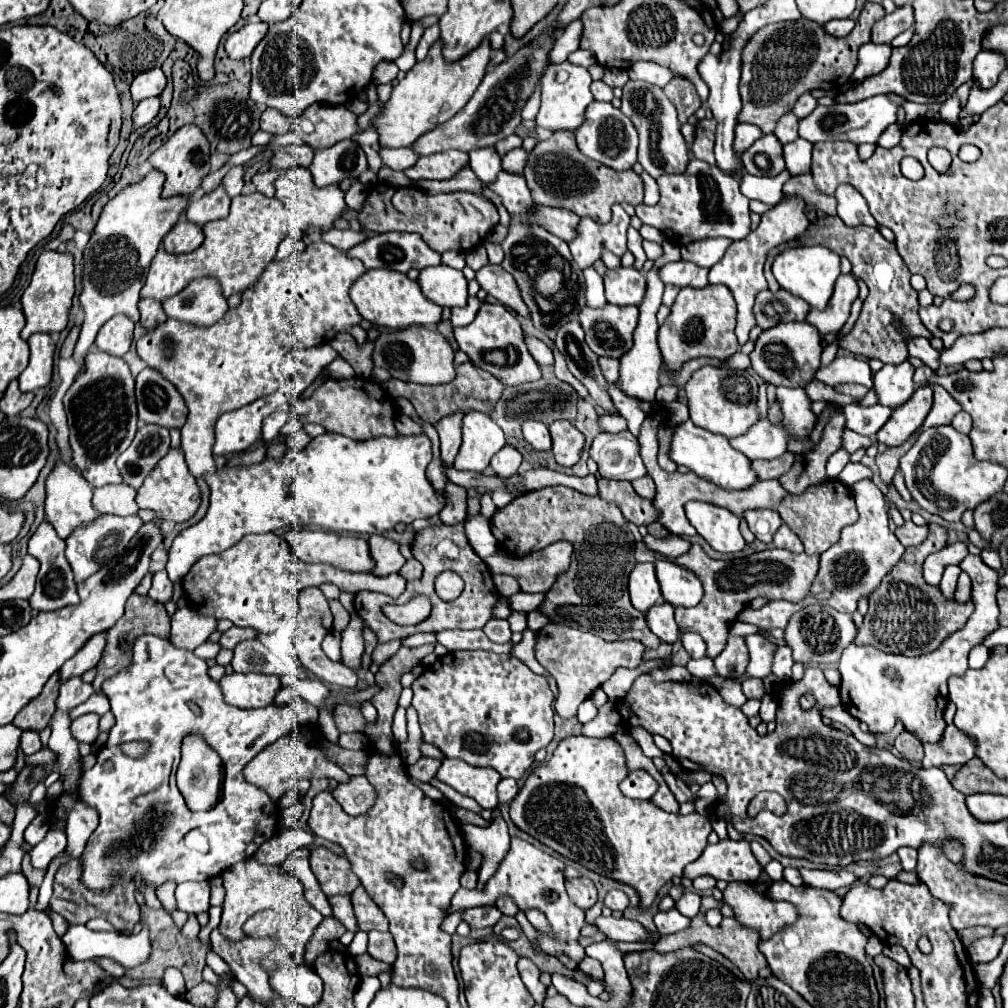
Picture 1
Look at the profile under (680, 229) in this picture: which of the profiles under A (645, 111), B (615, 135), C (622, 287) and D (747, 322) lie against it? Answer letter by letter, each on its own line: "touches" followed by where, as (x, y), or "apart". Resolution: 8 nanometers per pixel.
A: touches (676, 173)
B: apart
C: apart
D: touches (743, 238)

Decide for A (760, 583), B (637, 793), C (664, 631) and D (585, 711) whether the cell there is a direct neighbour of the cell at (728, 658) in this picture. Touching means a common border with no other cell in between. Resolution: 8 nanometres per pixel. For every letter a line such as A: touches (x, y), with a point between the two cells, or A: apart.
A: touches (723, 648)
B: apart
C: apart
D: apart

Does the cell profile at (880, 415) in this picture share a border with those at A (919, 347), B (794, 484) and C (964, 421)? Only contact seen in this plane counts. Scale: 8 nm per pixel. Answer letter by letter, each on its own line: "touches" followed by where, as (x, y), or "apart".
A: apart
B: touches (845, 418)
C: apart

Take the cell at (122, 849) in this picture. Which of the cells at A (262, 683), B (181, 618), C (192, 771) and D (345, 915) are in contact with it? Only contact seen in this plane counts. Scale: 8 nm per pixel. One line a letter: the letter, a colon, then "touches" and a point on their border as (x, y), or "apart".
A: touches (235, 705)
B: touches (176, 645)
C: touches (180, 761)
D: apart

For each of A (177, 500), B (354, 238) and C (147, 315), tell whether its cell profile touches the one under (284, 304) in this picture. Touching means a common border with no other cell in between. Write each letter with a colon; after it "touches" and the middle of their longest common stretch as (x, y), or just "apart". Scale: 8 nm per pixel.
A: touches (187, 464)
B: touches (331, 245)
C: touches (158, 325)

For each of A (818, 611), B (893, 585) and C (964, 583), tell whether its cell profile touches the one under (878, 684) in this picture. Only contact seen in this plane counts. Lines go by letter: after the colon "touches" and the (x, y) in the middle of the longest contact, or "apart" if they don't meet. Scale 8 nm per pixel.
A: touches (843, 652)
B: touches (940, 645)
C: touches (971, 582)

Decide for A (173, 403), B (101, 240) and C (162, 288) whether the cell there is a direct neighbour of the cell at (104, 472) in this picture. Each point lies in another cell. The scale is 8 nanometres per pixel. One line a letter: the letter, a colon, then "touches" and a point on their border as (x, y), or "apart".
A: touches (136, 401)
B: touches (85, 356)
C: apart

